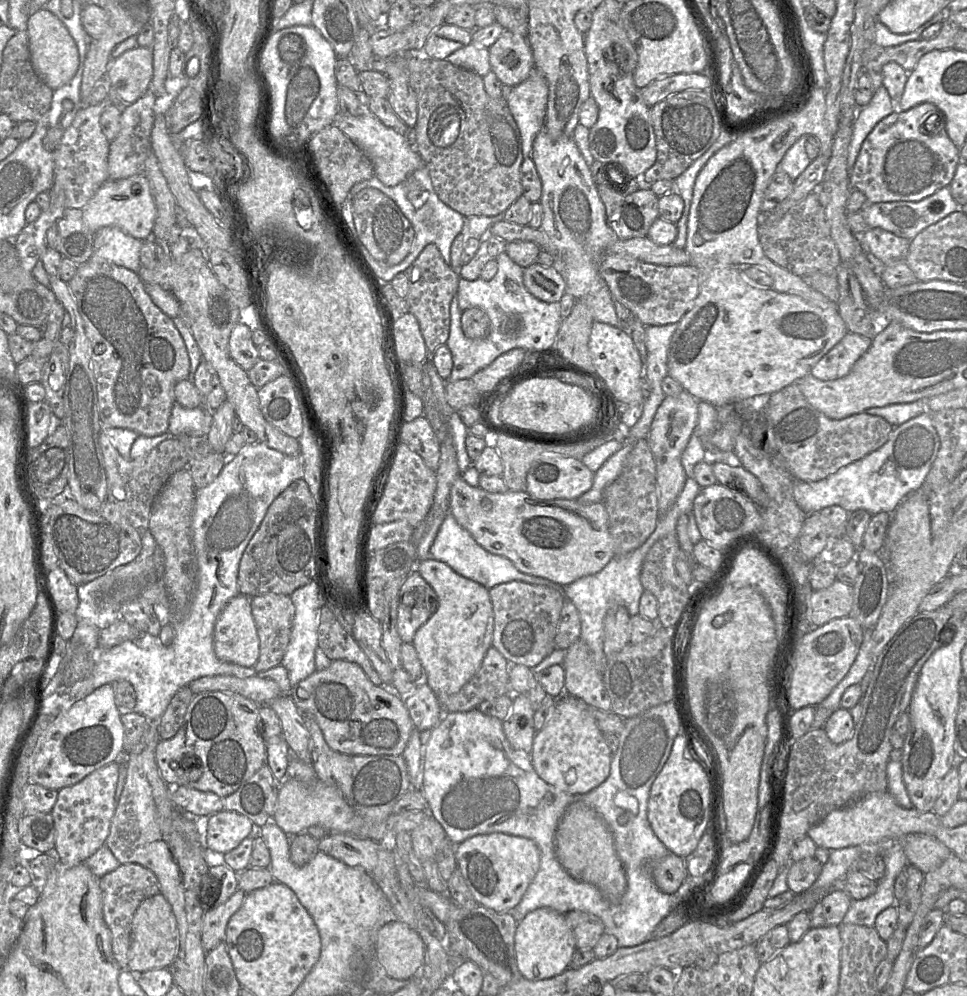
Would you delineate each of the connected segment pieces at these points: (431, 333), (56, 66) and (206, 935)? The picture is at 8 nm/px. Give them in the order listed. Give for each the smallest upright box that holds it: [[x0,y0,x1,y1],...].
[[404,244,458,354],[27,9,79,90],[202,889,246,952]]

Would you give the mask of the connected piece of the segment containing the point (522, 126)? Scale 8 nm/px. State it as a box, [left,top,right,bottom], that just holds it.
[507,71,548,158]

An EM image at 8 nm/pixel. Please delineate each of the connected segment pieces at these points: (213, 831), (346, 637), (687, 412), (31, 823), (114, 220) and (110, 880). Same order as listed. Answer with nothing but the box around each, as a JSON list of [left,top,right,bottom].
[[205,810,253,857],[318,605,383,686],[646,390,698,518],[19,813,55,854],[82,174,156,241],[100,864,160,969]]

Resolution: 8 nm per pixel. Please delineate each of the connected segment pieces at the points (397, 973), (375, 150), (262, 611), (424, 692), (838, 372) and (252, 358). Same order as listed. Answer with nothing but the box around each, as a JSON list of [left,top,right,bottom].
[[376,920,425,979],[333,112,424,186],[250,593,295,673],[404,683,444,731],[810,333,872,381],[229,323,260,372]]

